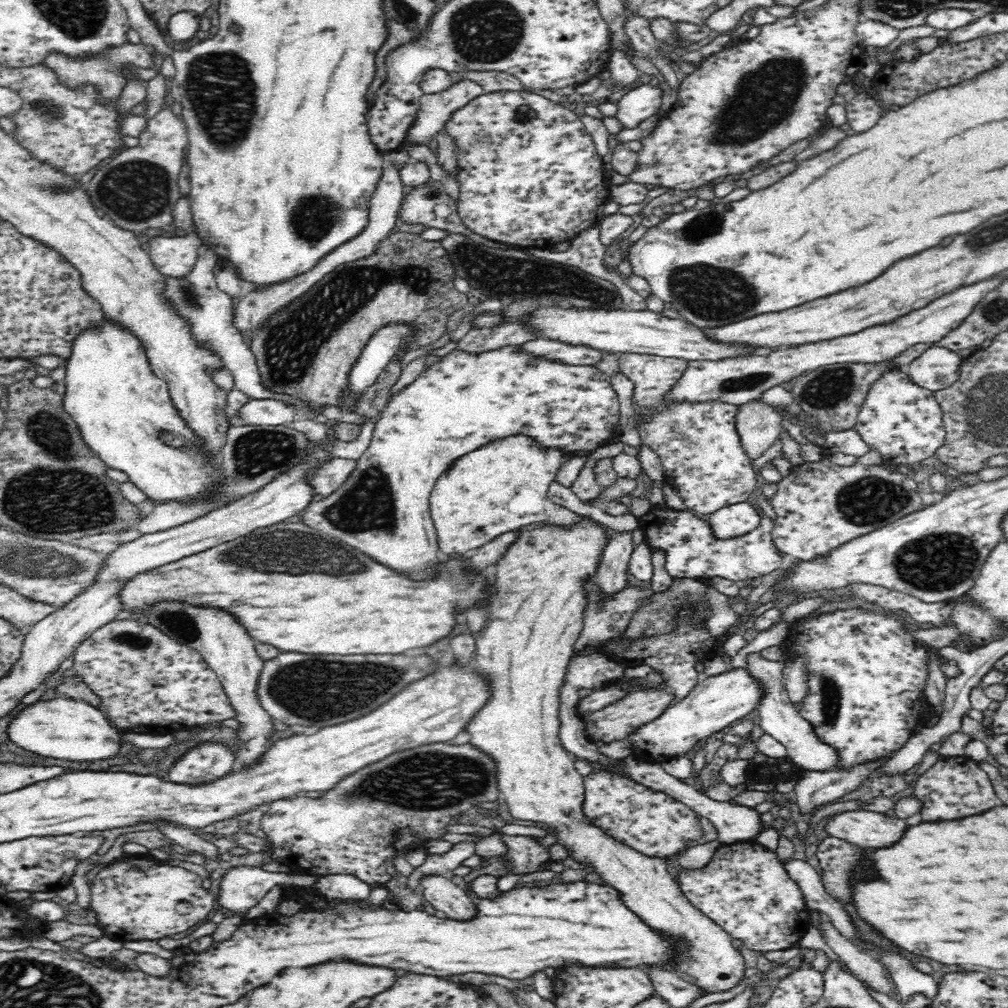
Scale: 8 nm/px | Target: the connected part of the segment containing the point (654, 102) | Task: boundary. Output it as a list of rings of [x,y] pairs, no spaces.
[[[646,84],[626,92],[617,103],[618,121],[623,128],[634,128],[647,121],[649,114],[659,116],[664,96],[665,91],[662,88]]]

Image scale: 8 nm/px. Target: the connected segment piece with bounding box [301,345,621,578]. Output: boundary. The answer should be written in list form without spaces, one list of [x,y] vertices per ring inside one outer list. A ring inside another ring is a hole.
[[[504,345],[488,352],[465,352],[456,348],[440,357],[404,388],[389,395],[383,412],[376,420],[371,442],[358,460],[355,469],[330,496],[311,500],[302,514],[302,524],[348,542],[368,556],[412,574],[412,578],[426,578],[428,568],[440,564],[435,528],[430,520],[429,502],[434,482],[440,472],[446,472],[454,460],[478,448],[512,438],[525,436],[544,451],[587,455],[600,446],[618,440],[621,412],[620,399],[612,386],[611,376],[596,366],[566,364],[525,352],[520,345]]]

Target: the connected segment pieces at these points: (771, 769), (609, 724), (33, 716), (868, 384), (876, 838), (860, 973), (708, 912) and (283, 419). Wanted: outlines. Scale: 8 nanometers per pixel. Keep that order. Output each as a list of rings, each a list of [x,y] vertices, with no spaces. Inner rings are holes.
[[[790,758],[770,760],[768,763],[752,763],[749,761],[745,770],[745,782],[769,782],[777,784],[784,780],[796,779],[796,782],[804,776],[805,770]]]
[[[643,691],[630,694],[627,698],[585,716],[587,733],[594,742],[600,745],[614,742],[614,740],[627,740],[628,736],[634,734],[638,728],[664,714],[664,711],[674,703],[673,699],[672,694],[666,691]]]
[[[52,698],[34,702],[14,714],[6,728],[8,740],[38,756],[52,756],[64,760],[96,760],[118,753],[121,734],[102,710],[72,698]]]
[[[915,344],[899,356],[896,356],[896,358],[884,360],[884,362],[827,364],[808,372],[806,375],[796,377],[796,382],[790,392],[796,400],[802,398],[804,402],[810,402],[810,405],[814,405],[816,408],[836,406],[834,428],[854,427],[857,423],[857,416],[861,406],[876,380],[880,380],[890,370],[905,369],[908,364],[921,356],[928,348],[928,344]],[[801,394],[806,394],[806,396],[800,396]],[[822,394],[828,394],[828,396],[822,396]]]
[[[857,809],[826,818],[825,831],[850,844],[882,850],[896,846],[906,834],[906,820],[890,818],[872,810]]]
[[[822,921],[820,932],[830,948],[844,961],[846,968],[866,988],[870,988],[878,994],[886,994],[890,998],[894,996],[892,984],[884,974],[885,968],[874,956],[860,952],[858,946],[854,946],[854,943],[842,938],[842,935],[831,923]]]
[[[740,842],[726,846],[721,844],[714,860],[704,870],[678,870],[677,882],[684,896],[709,919],[719,924],[736,944],[762,953],[786,950],[802,940],[810,928],[810,908],[806,906],[803,892],[788,874],[784,864],[772,852],[757,842]]]
[[[250,399],[236,413],[241,424],[277,427],[292,423],[296,416],[295,407],[275,399]]]

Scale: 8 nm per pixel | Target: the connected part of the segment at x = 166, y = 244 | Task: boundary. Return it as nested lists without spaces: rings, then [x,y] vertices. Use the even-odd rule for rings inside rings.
[[[151,233],[149,239],[148,254],[151,256],[155,267],[159,269],[162,274],[170,278],[177,278],[182,280],[186,276],[190,276],[190,270],[194,270],[196,261],[198,260],[198,246],[201,245],[200,238],[195,236],[176,236],[173,233]]]

